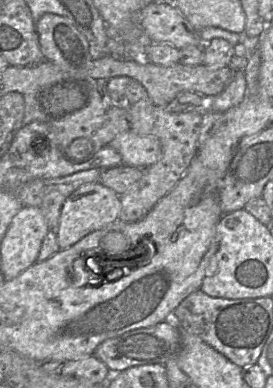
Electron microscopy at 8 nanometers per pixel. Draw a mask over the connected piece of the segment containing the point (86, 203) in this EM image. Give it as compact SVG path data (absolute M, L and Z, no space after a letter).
M99 182L86 183L64 201L55 231L59 248L67 249L89 233L117 221L120 217L120 196Z

